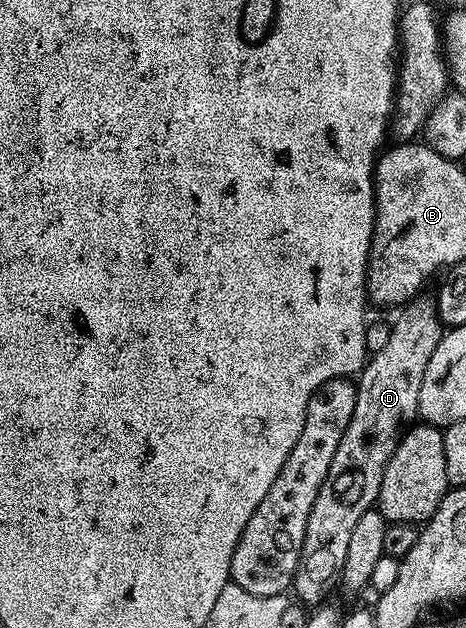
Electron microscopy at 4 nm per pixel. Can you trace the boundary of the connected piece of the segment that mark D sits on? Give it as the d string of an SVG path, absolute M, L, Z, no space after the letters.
M432 298L410 299L396 315L397 320L392 320L391 323L387 345L372 352L359 372L356 380L355 413L351 413L351 421L343 433L343 441L339 441L339 449L335 449L335 457L331 457L331 469L315 497L315 505L311 505L311 517L307 517L307 533L303 537L303 549L297 562L297 572L293 574L291 591L292 594L297 594L294 595L296 602L309 609L321 607L328 600L325 598L333 590L338 590L343 561L347 561L351 532L363 513L374 510L379 497L379 485L383 485L383 469L387 469L387 461L391 461L391 453L395 453L397 442L418 418L417 406L419 389L423 386L423 373L427 373L427 361L431 361L443 334L440 313Z

